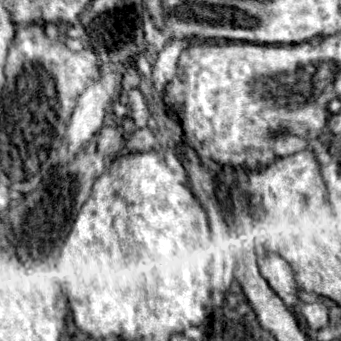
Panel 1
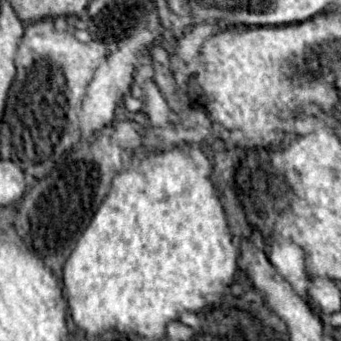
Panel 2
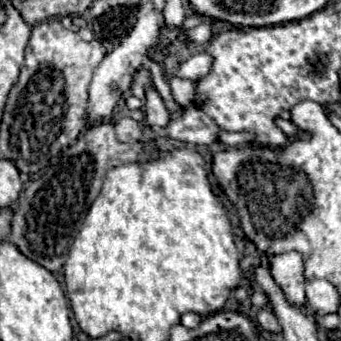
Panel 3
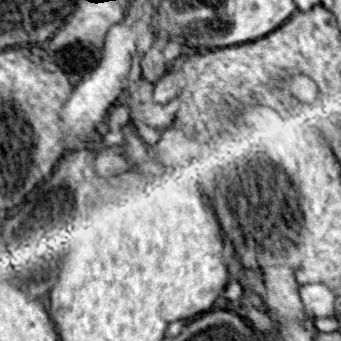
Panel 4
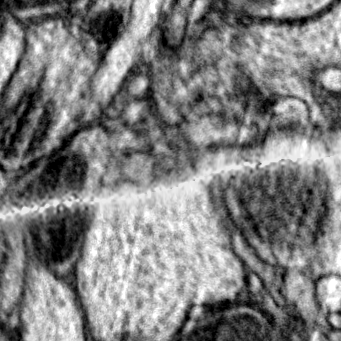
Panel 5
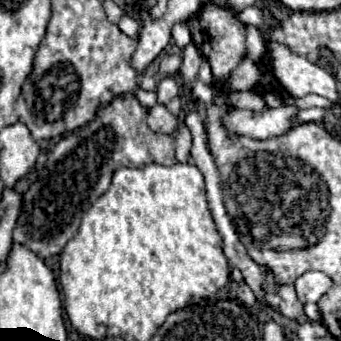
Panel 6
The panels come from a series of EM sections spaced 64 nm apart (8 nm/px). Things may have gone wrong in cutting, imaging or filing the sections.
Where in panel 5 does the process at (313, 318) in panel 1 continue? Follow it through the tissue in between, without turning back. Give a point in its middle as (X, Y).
(332, 292)

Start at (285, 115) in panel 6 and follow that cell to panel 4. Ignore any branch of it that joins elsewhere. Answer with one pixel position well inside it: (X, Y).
(175, 147)

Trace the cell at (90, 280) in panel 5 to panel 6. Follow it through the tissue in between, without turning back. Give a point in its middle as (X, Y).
(152, 243)

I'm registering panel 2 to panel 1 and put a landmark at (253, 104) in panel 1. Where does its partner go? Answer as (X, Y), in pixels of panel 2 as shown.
(273, 87)

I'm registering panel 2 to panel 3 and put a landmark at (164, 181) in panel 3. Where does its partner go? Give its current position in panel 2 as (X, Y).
(168, 190)

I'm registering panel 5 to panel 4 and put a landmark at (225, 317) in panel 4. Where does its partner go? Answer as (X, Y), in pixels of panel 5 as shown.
(249, 311)

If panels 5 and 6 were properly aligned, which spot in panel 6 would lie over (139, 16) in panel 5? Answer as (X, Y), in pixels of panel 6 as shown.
(176, 0)

